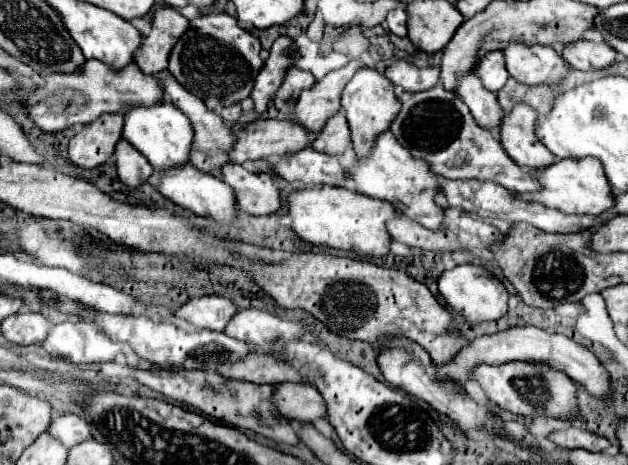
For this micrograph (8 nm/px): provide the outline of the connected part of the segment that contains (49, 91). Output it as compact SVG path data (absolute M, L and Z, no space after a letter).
M90 59L78 73L46 75L46 85L36 89L26 109L30 119L40 125L40 129L62 131L72 125L86 125L96 121L104 113L124 111L128 105L156 105L156 101L164 101L160 81L152 75L144 75L134 63L116 73L104 63Z

